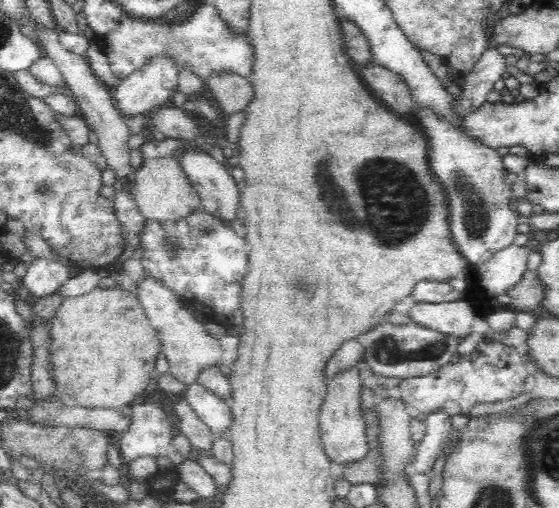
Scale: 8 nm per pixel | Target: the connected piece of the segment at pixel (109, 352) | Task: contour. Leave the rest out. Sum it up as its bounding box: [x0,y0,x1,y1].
[50,285,161,409]

